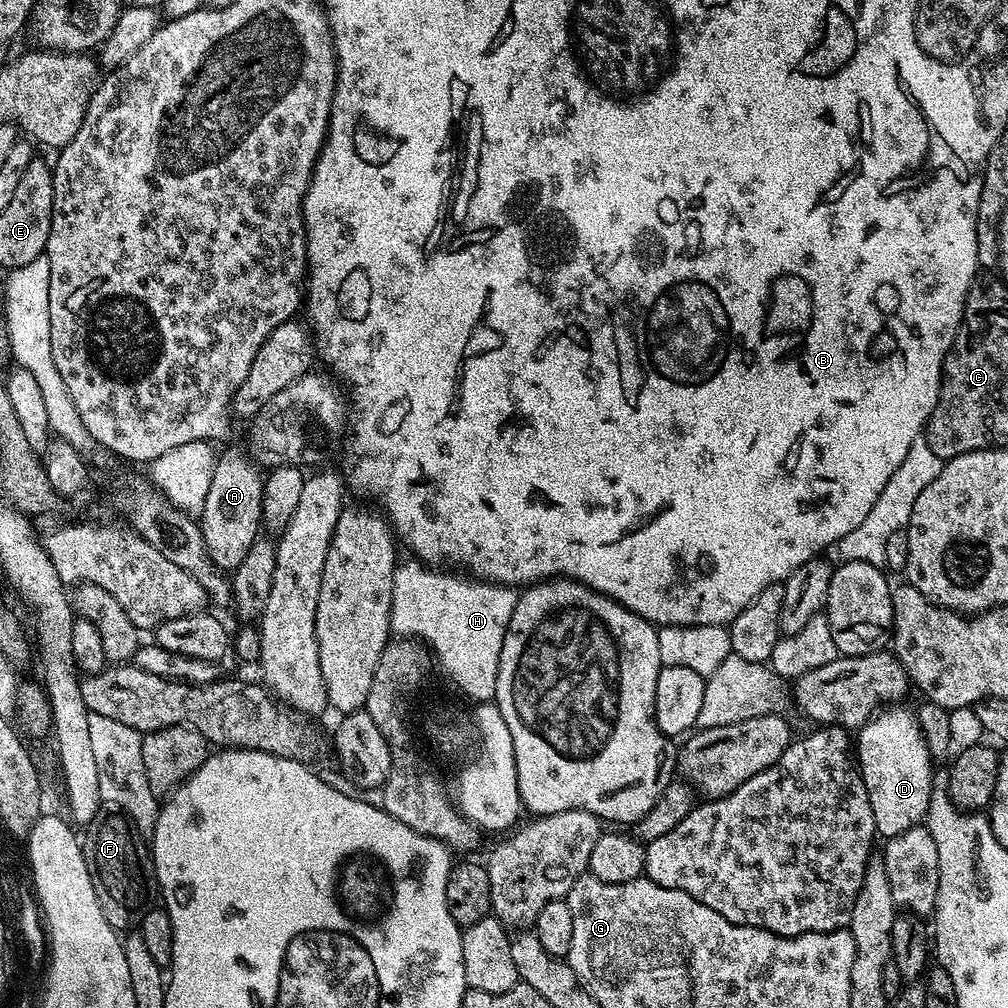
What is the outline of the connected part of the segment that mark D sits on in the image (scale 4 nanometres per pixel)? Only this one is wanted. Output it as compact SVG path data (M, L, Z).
M881 707L860 727L857 735L860 737L854 740L854 756L866 786L870 810L874 810L876 830L884 838L919 825L927 817L932 793L934 757L928 752L917 713L904 707Z

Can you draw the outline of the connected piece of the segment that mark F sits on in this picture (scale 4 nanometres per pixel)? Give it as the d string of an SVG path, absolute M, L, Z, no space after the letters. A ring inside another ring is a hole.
M119 810L106 812L87 825L85 832L88 833L82 836L84 857L94 882L96 901L102 906L102 914L106 914L106 922L117 930L132 930L154 907L152 899L158 896L156 869L152 867L152 854L145 837L133 828L131 820Z

